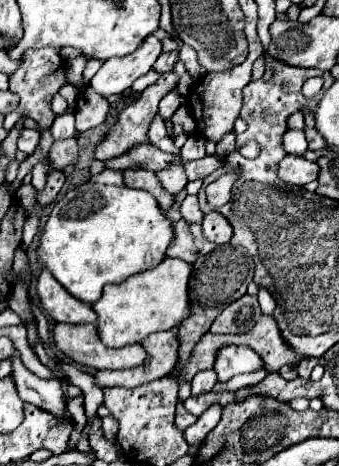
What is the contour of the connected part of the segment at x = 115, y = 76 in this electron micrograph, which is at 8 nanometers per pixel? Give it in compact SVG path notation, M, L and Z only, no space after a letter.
M147 36L141 42L141 48L137 48L137 52L131 52L129 56L123 58L105 60L95 78L91 78L91 86L95 86L95 92L103 96L121 94L127 88L131 88L131 84L139 76L147 74L153 68L159 54L161 40L157 36Z

